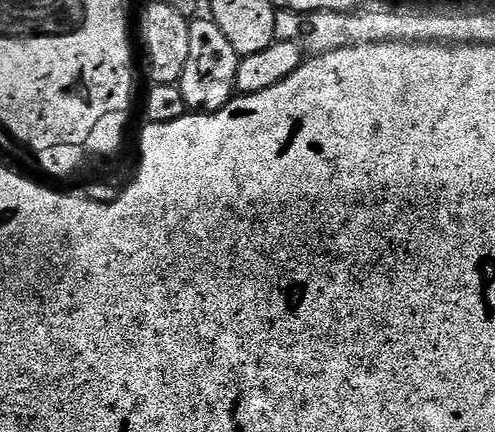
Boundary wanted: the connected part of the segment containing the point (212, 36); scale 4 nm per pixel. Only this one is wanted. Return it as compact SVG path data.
M198 17L190 22L191 41L187 56L187 69L183 71L180 89L183 101L190 112L213 115L232 103L237 91L237 74L242 56L227 41L223 29L213 23L212 18Z

